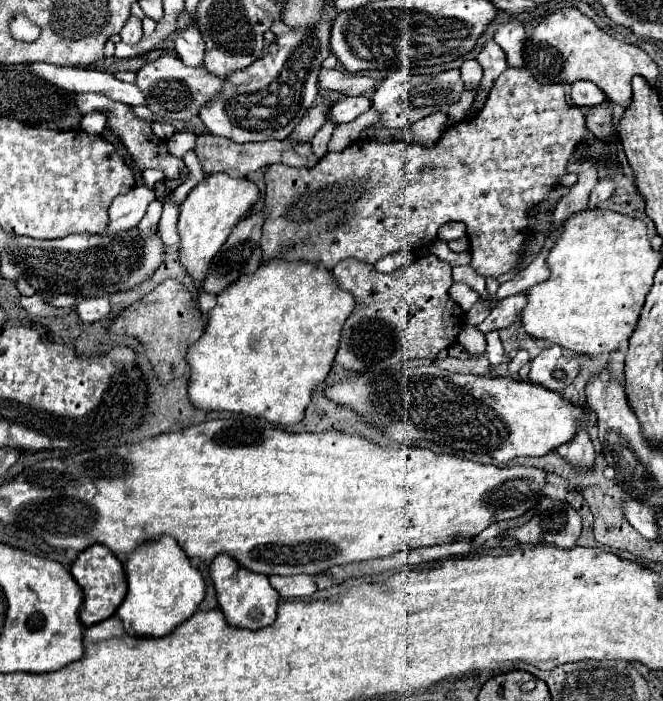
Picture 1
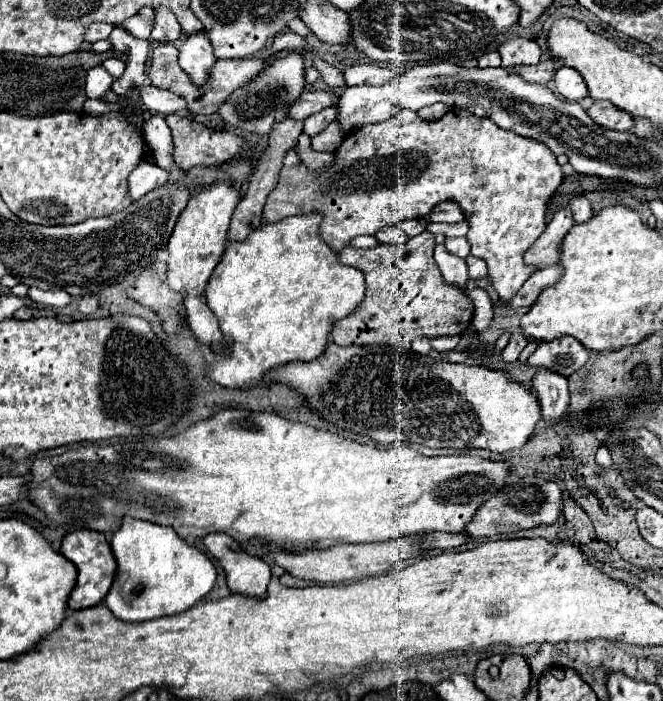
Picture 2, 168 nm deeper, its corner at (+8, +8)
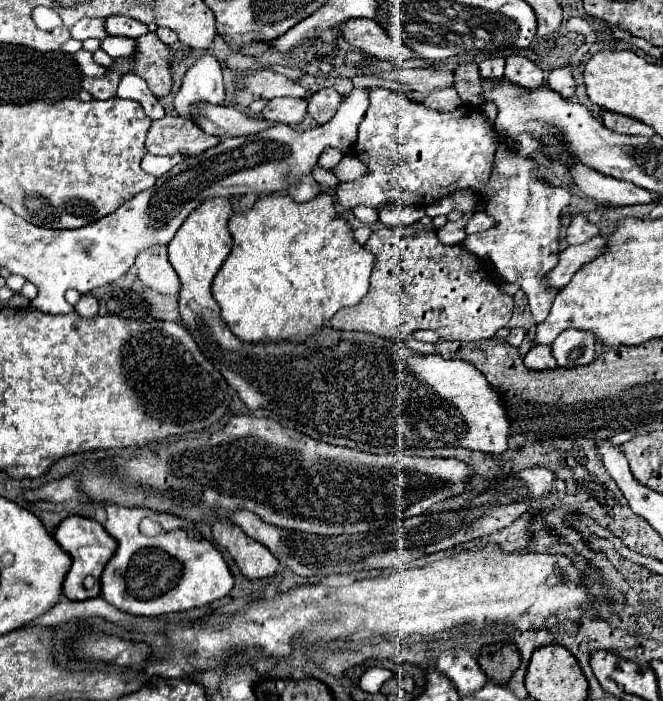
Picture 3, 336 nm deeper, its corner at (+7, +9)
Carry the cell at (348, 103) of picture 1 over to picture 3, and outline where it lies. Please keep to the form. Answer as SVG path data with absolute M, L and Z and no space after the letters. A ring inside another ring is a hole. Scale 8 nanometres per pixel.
M302 98L270 100L262 110L262 118L278 120L278 122L294 126L302 122L302 118L306 116L306 106L308 106L308 100L302 100Z

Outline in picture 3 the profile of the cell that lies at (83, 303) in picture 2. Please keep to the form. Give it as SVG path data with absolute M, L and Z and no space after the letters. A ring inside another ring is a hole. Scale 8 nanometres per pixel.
M82 294L74 308L82 318L94 318L98 314L98 300L92 294Z

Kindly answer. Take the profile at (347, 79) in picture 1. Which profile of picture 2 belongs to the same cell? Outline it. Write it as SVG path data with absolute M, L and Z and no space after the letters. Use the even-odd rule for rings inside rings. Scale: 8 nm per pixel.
M353 65L353 67L347 67L343 71L347 87L353 87L353 85L383 85L393 75L397 75L397 73L391 71L391 69L377 67L377 65Z

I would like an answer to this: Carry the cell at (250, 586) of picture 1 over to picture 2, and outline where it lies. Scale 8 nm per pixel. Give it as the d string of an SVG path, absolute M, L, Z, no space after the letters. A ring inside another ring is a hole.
M211 533L203 539L203 543L213 559L217 559L223 567L231 593L255 599L267 597L271 567L263 559L237 549L239 545L225 533Z

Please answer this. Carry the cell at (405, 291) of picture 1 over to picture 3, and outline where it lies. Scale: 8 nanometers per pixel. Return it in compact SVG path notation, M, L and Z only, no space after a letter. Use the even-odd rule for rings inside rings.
M380 226L372 232L366 242L366 248L374 254L374 270L368 294L360 304L352 308L342 308L330 318L330 326L336 330L358 330L372 332L382 338L400 338L406 340L414 330L434 330L442 340L486 340L492 338L494 332L502 326L508 326L514 300L504 294L498 284L486 274L482 262L474 258L460 244L444 246L432 228L424 226L406 226L406 228L386 228Z

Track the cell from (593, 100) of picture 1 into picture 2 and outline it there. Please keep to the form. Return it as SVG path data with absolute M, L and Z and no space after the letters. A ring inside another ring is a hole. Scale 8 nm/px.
M569 67L557 69L555 87L557 87L561 97L575 101L575 103L579 103L581 99L585 99L589 95L589 91L585 89L585 81L581 81L581 75L575 69L569 69Z

